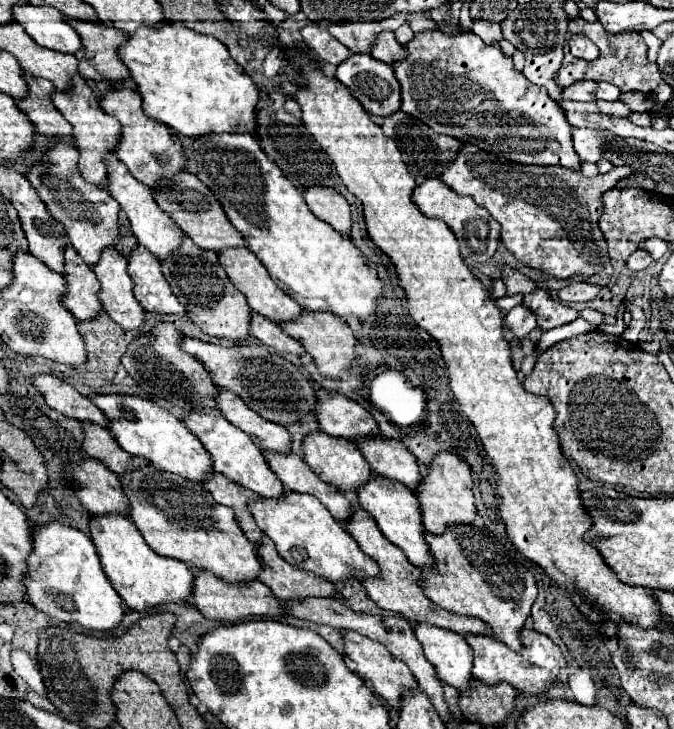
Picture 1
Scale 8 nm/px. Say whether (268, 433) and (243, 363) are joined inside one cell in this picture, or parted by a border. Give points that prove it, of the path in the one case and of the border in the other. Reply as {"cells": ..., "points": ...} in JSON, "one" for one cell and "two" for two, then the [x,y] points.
{"cells":"two","points":[[218,387],[231,390],[234,394],[237,394],[246,403],[246,406],[249,406],[254,412],[257,412],[271,423],[281,424],[286,427]]}

